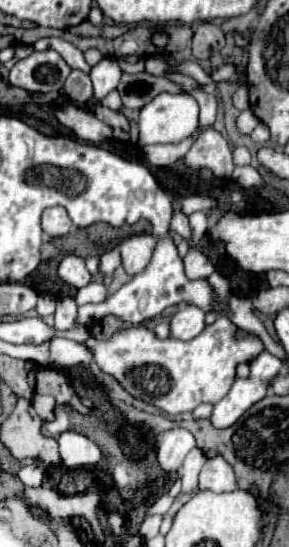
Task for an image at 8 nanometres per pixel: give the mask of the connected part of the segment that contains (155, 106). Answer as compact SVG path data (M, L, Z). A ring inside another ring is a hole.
M158 95L142 107L138 119L138 145L178 143L198 129L198 103L192 95Z

